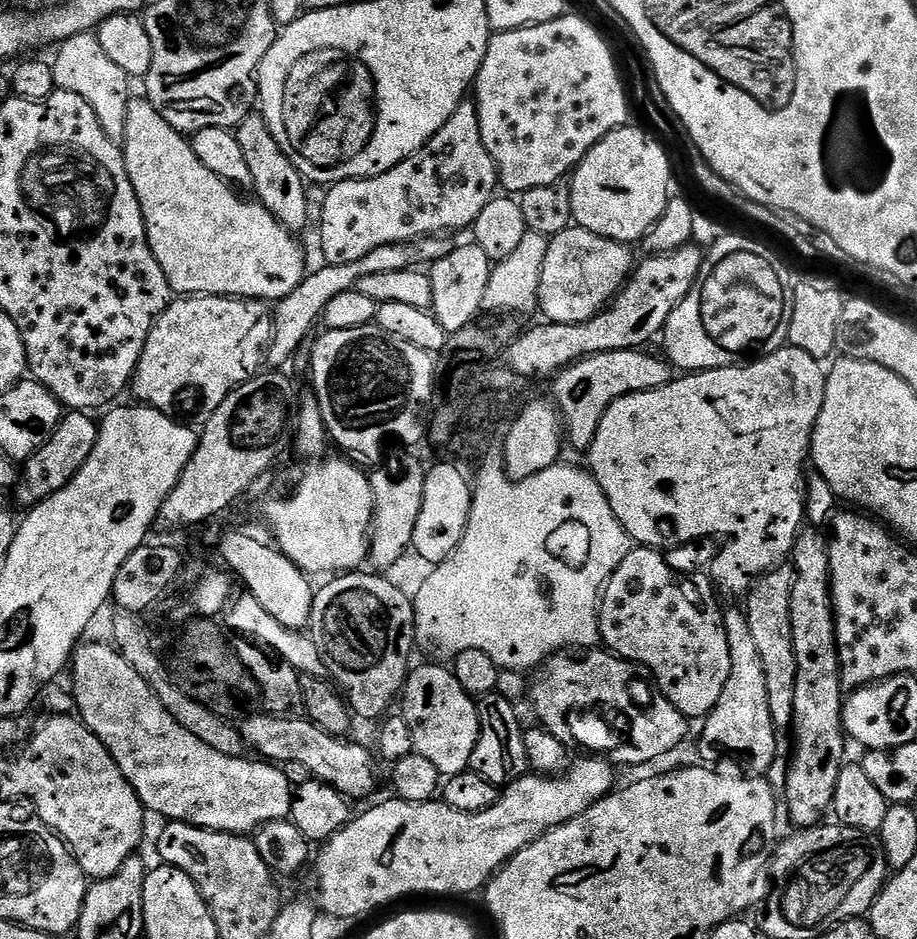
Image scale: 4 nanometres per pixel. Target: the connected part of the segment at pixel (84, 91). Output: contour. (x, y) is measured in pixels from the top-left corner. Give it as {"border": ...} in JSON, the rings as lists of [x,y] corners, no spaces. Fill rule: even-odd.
{"border":[[[93,33],[78,34],[65,40],[55,52],[56,60],[53,59],[51,65],[57,89],[78,94],[78,98],[83,98],[90,106],[90,110],[98,114],[98,122],[102,130],[106,130],[106,138],[117,142],[123,141],[126,134],[126,110],[130,99],[128,93],[130,77],[109,58],[106,50],[102,50],[102,42],[98,42]]]}

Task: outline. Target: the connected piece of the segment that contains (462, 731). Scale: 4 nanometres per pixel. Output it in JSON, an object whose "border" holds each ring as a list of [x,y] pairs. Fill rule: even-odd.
{"border":[[[424,664],[421,668],[413,667],[408,673],[408,681],[404,683],[402,693],[402,715],[410,726],[410,734],[414,734],[415,752],[428,759],[441,777],[457,776],[469,771],[470,754],[474,754],[474,746],[480,733],[480,719],[476,709],[477,701],[469,696],[462,686],[458,686],[458,678],[451,667],[443,668],[440,664]]]}

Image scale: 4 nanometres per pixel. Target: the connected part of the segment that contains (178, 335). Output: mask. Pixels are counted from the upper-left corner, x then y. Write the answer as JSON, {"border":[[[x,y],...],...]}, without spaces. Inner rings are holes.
{"border":[[[190,296],[173,299],[172,303],[150,330],[142,358],[136,364],[136,373],[130,381],[130,392],[137,396],[141,405],[168,412],[176,399],[187,388],[197,388],[204,399],[205,413],[218,410],[241,386],[247,385],[253,376],[265,367],[268,345],[272,343],[274,312],[265,301],[241,300],[231,296]]]}

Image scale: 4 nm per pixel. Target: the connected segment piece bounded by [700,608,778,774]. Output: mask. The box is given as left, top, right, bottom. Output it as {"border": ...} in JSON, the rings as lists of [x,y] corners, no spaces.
{"border":[[[736,608],[727,609],[727,611],[724,612],[724,625],[726,626],[726,642],[730,646],[730,678],[726,678],[726,686],[722,686],[722,698],[718,698],[714,710],[703,717],[702,724],[704,724],[704,729],[700,732],[700,756],[704,760],[701,761],[716,766],[719,765],[716,764],[719,760],[724,760],[727,756],[733,756],[734,759],[741,760],[746,767],[753,768],[753,770],[756,771],[753,773],[764,774],[764,771],[776,760],[776,735],[778,735],[778,729],[774,722],[774,718],[770,718],[770,694],[766,694],[766,670],[762,667],[762,658],[759,654],[753,634],[750,631],[750,622],[748,621],[747,615],[745,615],[741,609],[740,612]]]}

